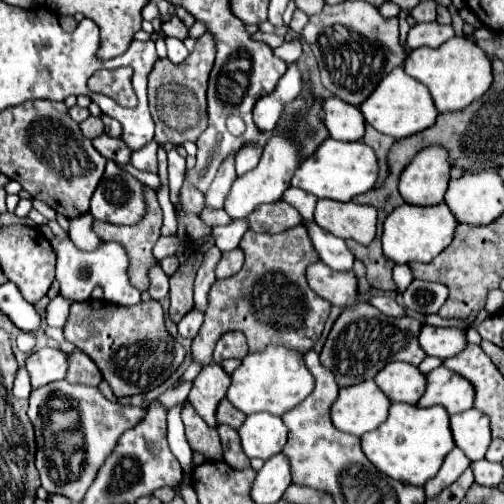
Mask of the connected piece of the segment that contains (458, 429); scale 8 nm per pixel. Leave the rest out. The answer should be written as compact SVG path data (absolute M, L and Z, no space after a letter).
M470 408L462 414L454 414L450 418L450 426L456 446L462 448L472 462L482 460L492 440L488 416L480 414L476 408Z

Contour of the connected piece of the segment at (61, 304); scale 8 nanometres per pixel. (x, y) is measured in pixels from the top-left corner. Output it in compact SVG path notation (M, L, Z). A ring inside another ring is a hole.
M56 296L48 308L46 308L46 322L48 326L54 326L54 328L62 328L66 324L66 318L68 318L68 310L72 306L72 300L64 298L64 296Z

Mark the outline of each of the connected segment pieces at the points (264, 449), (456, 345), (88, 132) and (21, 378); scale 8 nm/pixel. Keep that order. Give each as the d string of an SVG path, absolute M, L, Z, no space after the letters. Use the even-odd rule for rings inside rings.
M268 412L250 414L238 432L246 456L262 460L268 460L270 456L278 454L288 438L288 430L282 418Z
M424 326L420 332L420 346L428 356L438 356L438 358L452 358L464 346L468 344L466 332L460 328L436 328L436 326Z
M90 116L88 120L84 120L84 122L80 124L80 128L82 128L82 134L88 136L90 140L96 138L100 132L104 132L104 124L102 124L102 120L100 120L100 118L94 118L94 116Z
M20 368L20 374L16 376L16 382L14 382L14 396L18 398L28 398L30 396L30 374L26 368Z

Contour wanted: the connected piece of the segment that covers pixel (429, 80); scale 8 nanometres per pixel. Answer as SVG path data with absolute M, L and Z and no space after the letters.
M454 36L448 42L444 42L440 48L416 48L410 50L404 70L408 76L416 78L422 82L436 104L440 112L446 110L462 110L474 100L478 100L492 84L492 68L490 68L490 58L482 48L476 46L472 38L466 36Z

